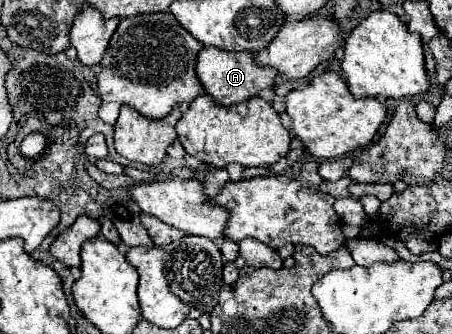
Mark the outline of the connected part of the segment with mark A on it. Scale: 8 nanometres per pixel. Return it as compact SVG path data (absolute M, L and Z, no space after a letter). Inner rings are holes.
M202 48L196 60L196 76L204 88L204 94L212 96L216 104L232 106L242 100L254 98L260 90L276 84L276 70L254 64L250 52L226 52L218 48Z

